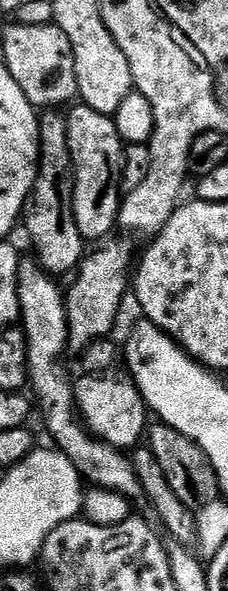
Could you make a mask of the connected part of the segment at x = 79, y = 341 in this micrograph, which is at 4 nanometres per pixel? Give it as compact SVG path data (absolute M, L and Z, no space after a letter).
M113 239L105 240L103 242L103 244L101 244L99 246L99 248L101 247L101 249L98 250L97 253L93 255L93 257L91 254L91 256L89 256L87 258L87 260L85 260L83 262L83 264L81 264L78 272L75 274L75 277L77 276L76 282L74 282L73 285L70 287L67 286L66 304L68 306L68 348L69 348L69 350L75 351L75 349L77 349L77 351L83 351L83 350L87 349L88 346L92 345L94 342L105 340L105 338L107 338L109 336L109 334L111 334L108 332L110 332L111 329L114 328L116 325L116 316L118 316L120 313L120 304L122 304L124 301L124 292L126 292L127 289L129 292L129 289L130 289L130 270L133 268L133 265L134 265L134 257L133 257L133 261L132 261L132 245L128 241L112 241L112 240Z

